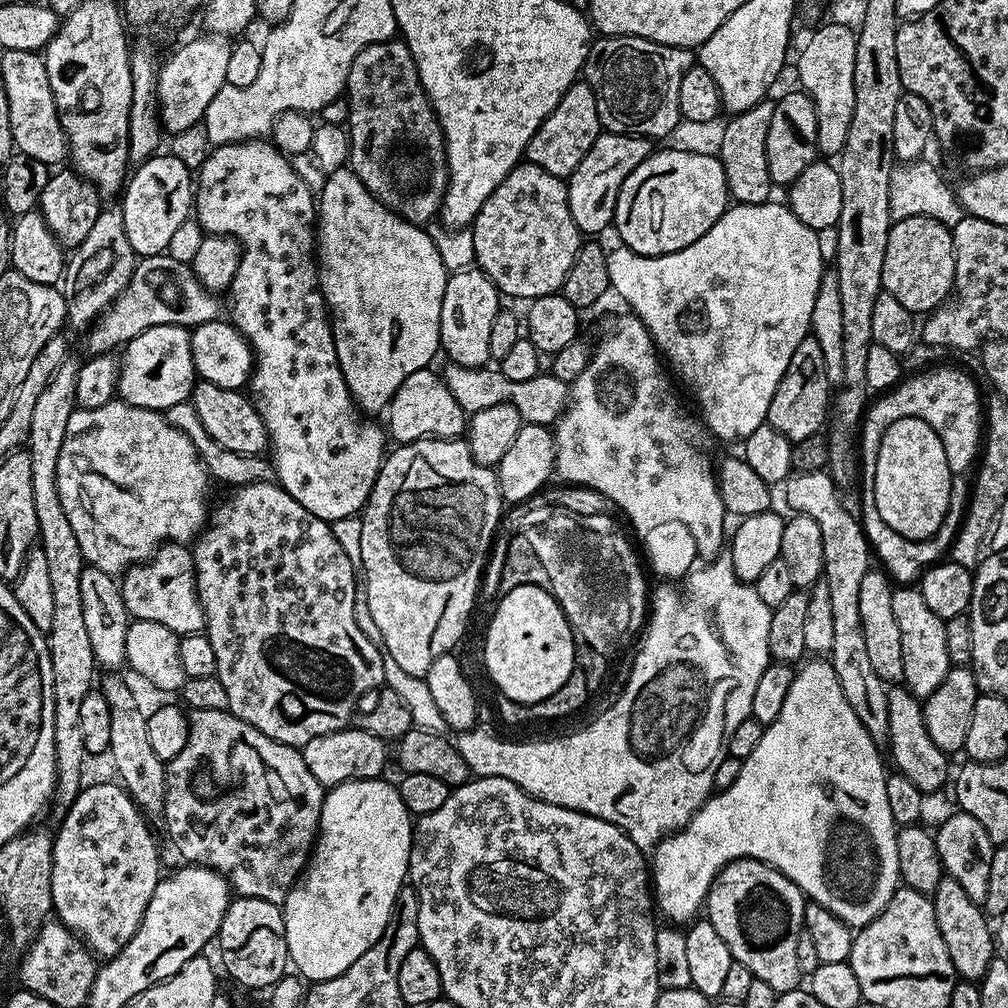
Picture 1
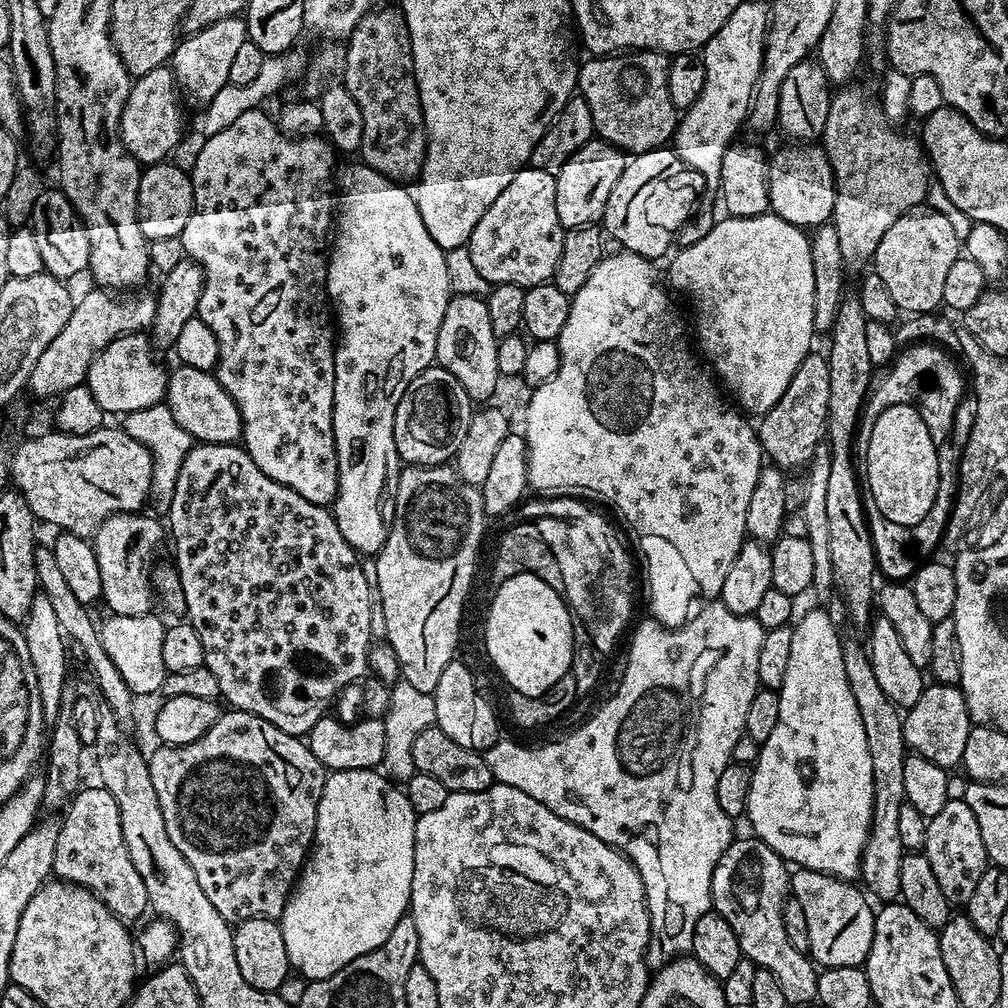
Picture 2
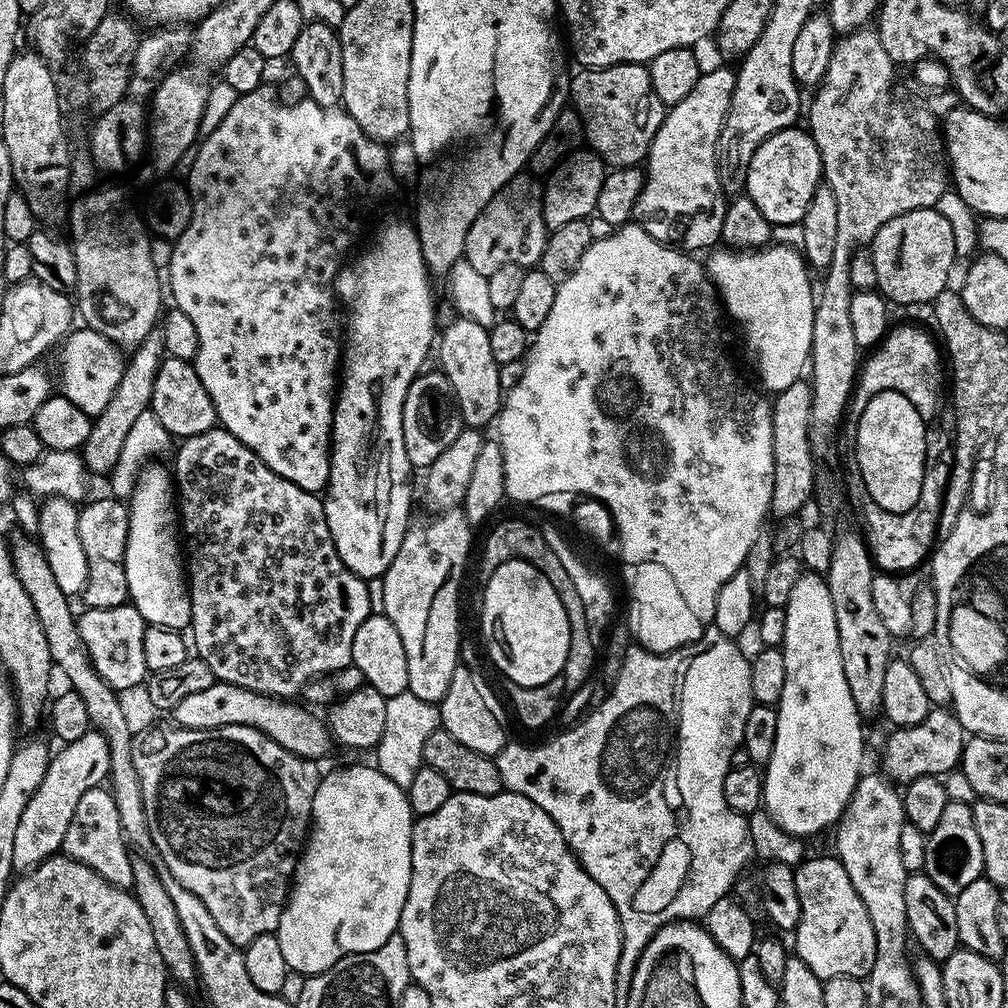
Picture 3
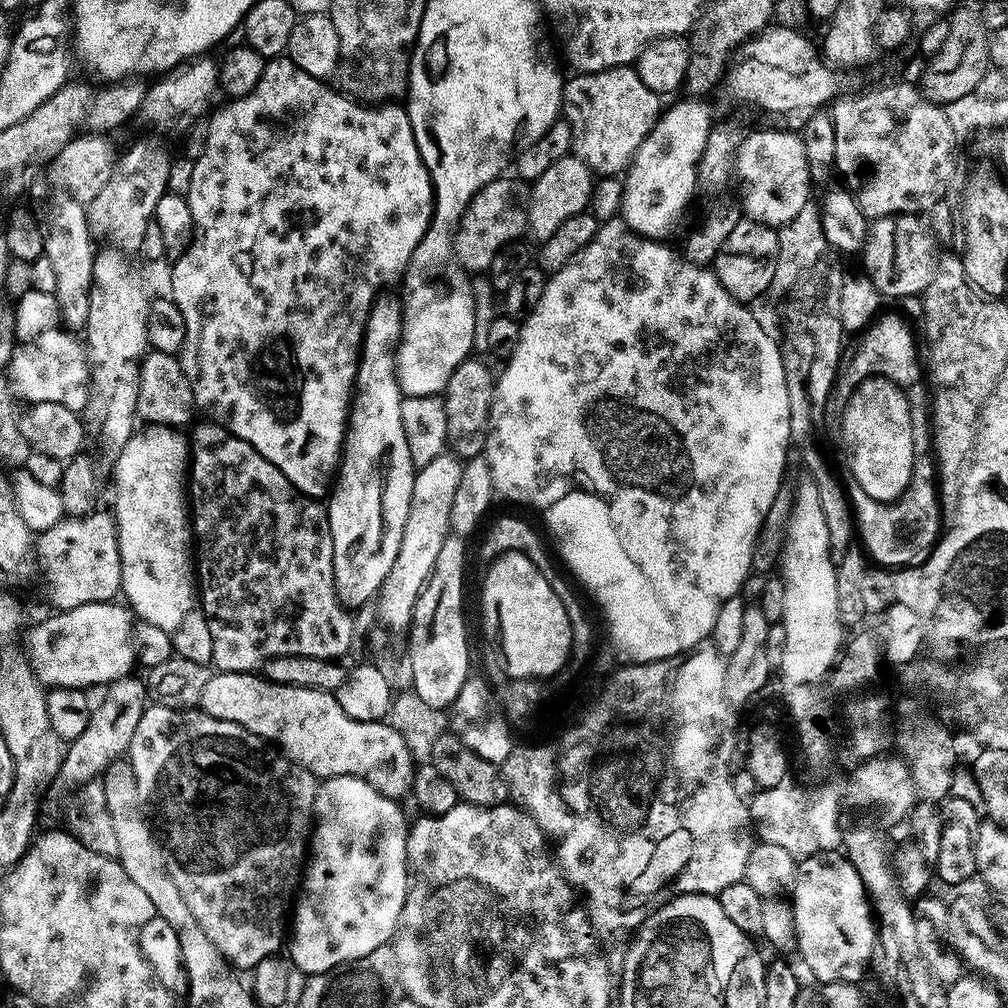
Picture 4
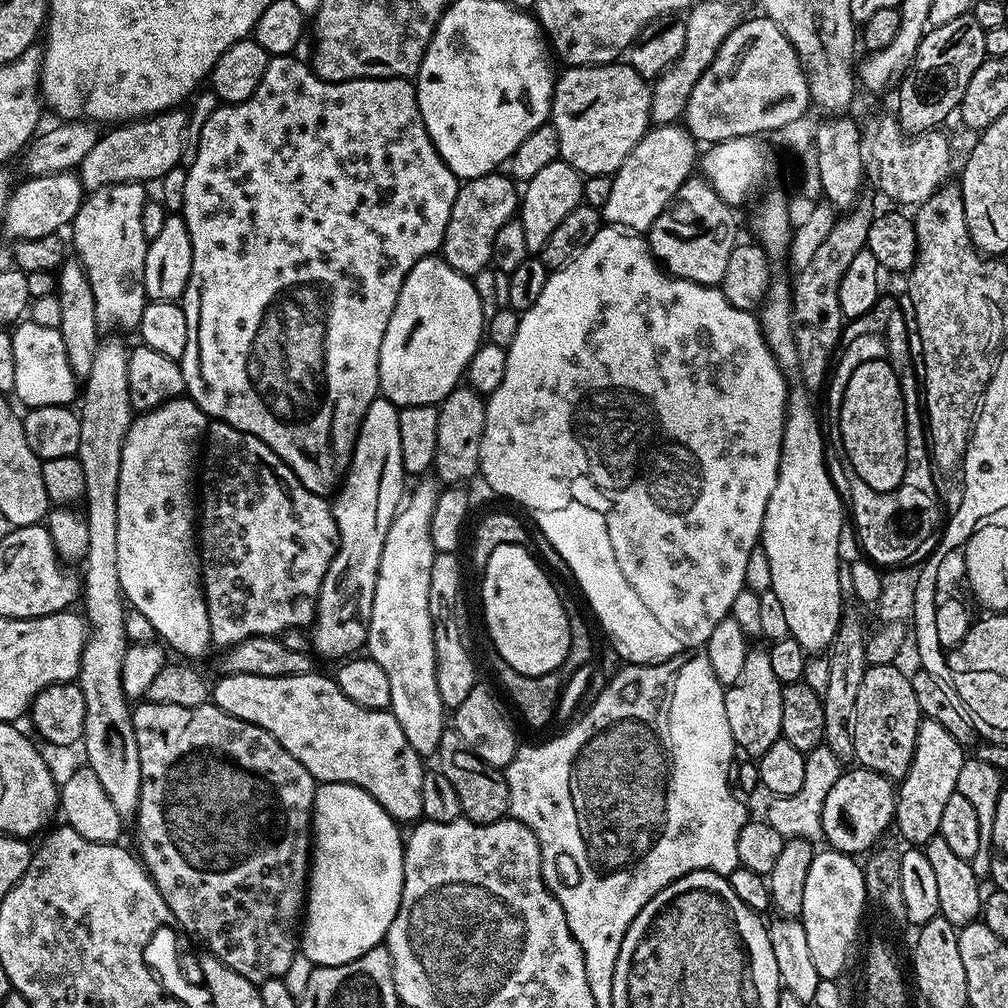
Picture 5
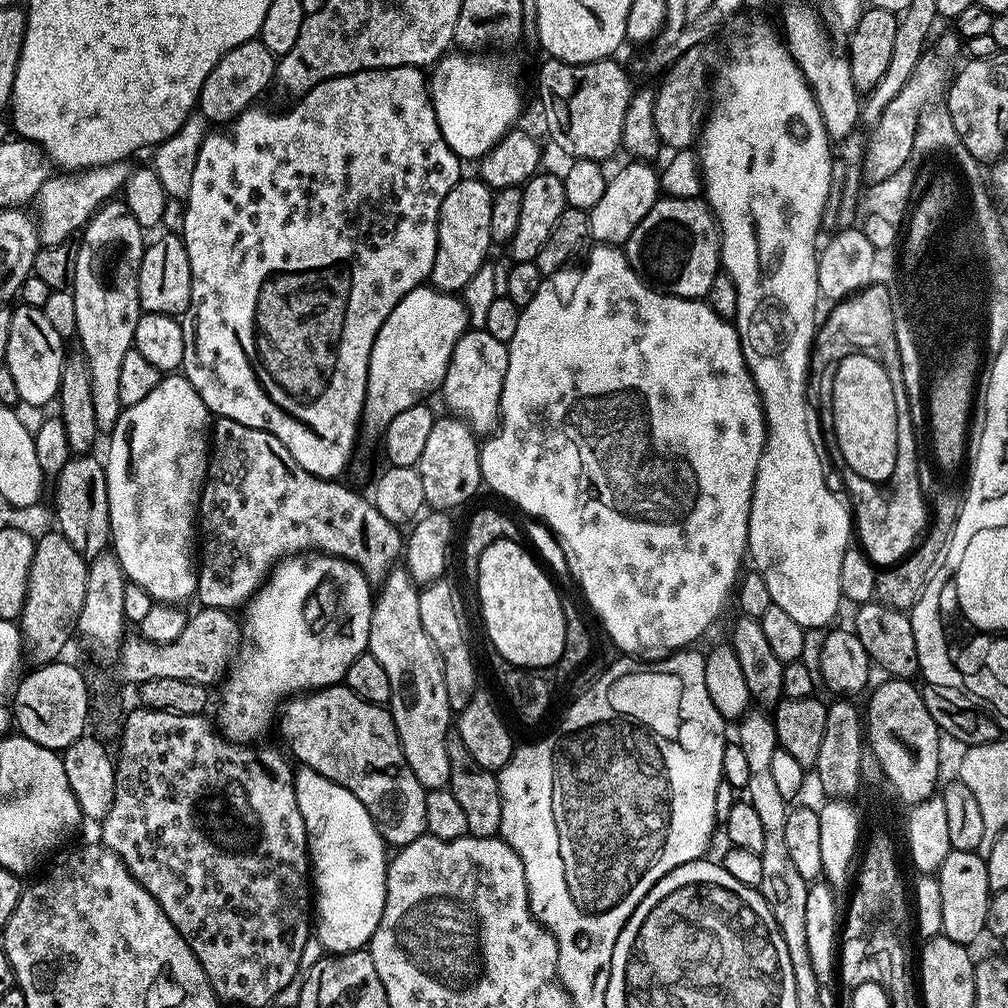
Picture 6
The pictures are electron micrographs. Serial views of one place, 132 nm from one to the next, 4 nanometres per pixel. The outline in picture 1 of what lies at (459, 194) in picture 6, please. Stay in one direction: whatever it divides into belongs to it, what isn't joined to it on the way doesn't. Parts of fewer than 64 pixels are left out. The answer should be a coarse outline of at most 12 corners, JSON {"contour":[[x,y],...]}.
{"contour":[[527,162],[470,227],[475,267],[523,302],[582,243],[567,183]]}

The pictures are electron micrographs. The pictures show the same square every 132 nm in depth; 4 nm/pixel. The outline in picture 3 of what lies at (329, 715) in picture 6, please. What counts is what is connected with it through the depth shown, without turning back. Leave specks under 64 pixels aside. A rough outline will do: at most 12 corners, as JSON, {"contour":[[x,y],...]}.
{"contour":[[217,682],[170,709],[179,727],[257,728],[320,762],[327,723],[300,702]]}

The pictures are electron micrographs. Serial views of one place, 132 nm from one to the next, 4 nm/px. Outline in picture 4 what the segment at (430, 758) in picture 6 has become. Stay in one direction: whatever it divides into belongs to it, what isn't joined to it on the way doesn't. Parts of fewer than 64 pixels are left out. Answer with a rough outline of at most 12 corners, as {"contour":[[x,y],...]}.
{"contour":[[445,450],[416,469],[398,558],[374,600],[407,633],[452,532],[464,460]]}

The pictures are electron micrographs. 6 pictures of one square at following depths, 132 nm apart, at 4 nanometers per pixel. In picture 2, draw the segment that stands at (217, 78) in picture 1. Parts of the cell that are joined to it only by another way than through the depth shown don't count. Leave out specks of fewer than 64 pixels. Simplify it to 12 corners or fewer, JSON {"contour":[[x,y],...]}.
{"contour":[[171,67],[132,81],[120,141],[142,166],[186,132]]}

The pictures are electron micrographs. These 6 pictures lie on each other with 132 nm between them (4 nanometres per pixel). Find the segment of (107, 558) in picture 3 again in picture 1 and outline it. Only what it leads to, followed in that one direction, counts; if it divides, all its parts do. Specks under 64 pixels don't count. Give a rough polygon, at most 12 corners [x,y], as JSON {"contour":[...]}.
{"contour":[[161,544],[118,587],[132,620],[204,632],[192,554]]}

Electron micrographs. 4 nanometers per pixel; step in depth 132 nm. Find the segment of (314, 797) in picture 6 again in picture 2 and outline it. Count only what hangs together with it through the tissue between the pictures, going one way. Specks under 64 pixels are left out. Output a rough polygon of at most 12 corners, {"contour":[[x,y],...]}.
{"contour":[[329,771],[278,921],[330,978],[412,902],[417,812],[379,771]]}

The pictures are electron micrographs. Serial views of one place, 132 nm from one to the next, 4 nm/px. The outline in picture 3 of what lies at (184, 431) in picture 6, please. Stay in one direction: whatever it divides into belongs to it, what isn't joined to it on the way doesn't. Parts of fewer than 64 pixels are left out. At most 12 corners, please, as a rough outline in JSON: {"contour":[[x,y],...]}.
{"contour":[[149,462],[128,505],[126,586],[145,625],[192,623],[174,476]]}

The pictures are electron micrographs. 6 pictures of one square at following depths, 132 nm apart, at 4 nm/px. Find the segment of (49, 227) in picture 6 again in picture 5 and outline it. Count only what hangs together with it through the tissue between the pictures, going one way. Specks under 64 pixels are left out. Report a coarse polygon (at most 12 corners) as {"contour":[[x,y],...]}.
{"contour":[[189,113],[112,126],[82,158],[85,189],[160,182],[183,158]]}

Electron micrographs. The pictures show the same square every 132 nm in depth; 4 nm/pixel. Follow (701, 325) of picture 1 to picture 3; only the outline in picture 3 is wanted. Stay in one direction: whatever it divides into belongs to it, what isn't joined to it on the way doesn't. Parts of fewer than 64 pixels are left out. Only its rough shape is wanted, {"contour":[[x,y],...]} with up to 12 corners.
{"contour":[[717,247],[706,271],[775,394],[805,375],[814,284],[795,248]]}

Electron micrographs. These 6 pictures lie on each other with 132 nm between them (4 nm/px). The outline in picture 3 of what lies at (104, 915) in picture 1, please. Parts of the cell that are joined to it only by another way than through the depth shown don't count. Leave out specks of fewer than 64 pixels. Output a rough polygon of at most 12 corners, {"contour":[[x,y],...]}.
{"contour":[[111,791],[78,798],[63,855],[131,889],[133,857]]}

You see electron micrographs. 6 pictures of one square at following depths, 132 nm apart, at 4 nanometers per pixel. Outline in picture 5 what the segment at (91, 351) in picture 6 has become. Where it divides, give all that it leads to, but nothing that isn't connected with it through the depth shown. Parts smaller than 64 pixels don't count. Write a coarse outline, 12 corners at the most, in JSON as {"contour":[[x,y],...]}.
{"contour":[[145,185],[89,191],[70,225],[101,329],[139,329]]}

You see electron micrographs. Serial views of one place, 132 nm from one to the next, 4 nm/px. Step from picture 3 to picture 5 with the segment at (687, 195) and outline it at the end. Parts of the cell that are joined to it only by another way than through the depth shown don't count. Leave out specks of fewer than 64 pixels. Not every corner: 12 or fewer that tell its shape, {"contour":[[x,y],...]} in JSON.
{"contour":[[679,123],[649,127],[612,176],[602,216],[637,234],[693,175]]}

